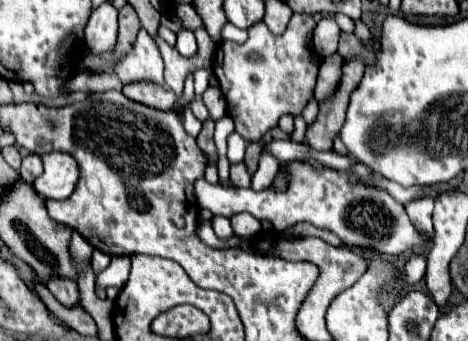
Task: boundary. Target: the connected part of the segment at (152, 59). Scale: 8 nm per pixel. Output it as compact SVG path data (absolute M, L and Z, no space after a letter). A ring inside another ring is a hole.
M140 29L132 51L118 63L116 75L124 85L128 85L128 81L154 81L156 85L164 85L162 73L160 49L146 29Z

